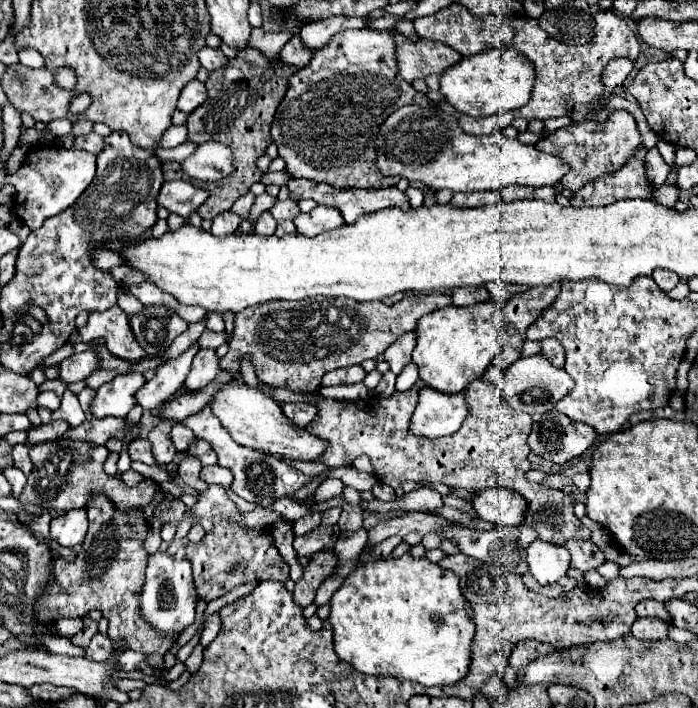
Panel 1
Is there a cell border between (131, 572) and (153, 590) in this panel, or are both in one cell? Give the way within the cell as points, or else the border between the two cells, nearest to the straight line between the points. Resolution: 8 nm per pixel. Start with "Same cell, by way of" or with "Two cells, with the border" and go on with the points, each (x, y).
Two cells, with the border (149, 555), (149, 562), (145, 571), (145, 584), (139, 597), (138, 608), (144, 622), (155, 630)

